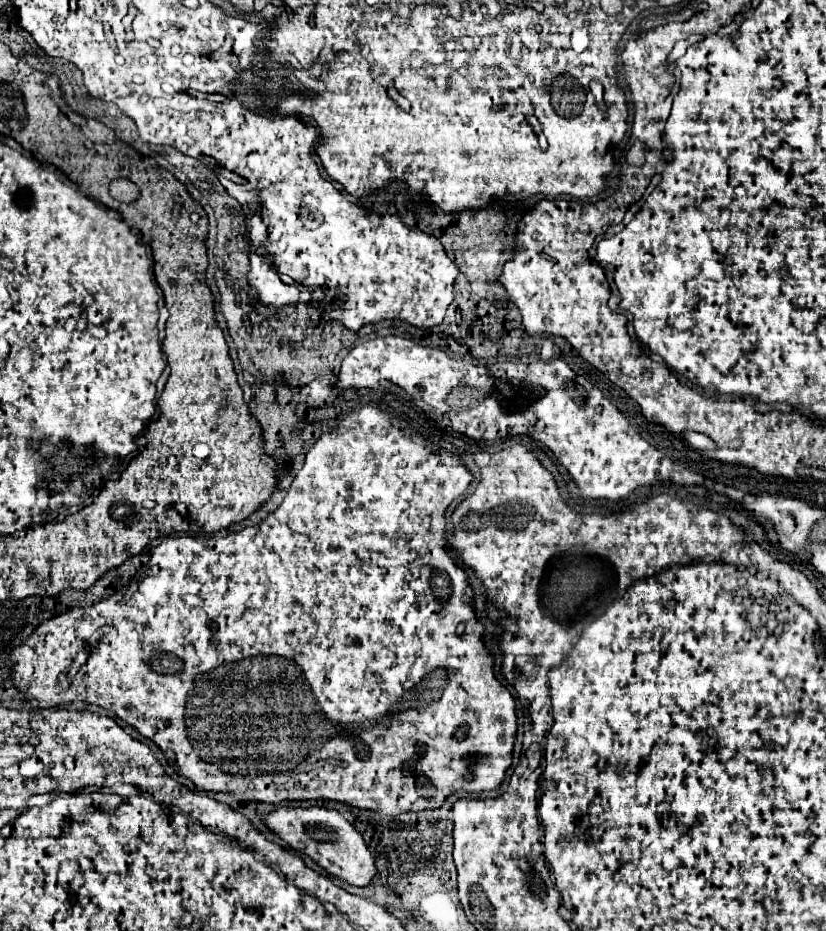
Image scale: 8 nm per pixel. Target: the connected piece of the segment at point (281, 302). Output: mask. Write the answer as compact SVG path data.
M263 282L263 284L259 284L257 294L259 294L259 302L263 306L273 306L273 308L309 302L309 290L301 292L295 286L289 286L283 282Z

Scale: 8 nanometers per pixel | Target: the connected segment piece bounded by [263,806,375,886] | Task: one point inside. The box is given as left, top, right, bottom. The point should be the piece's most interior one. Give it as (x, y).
(324, 835)

